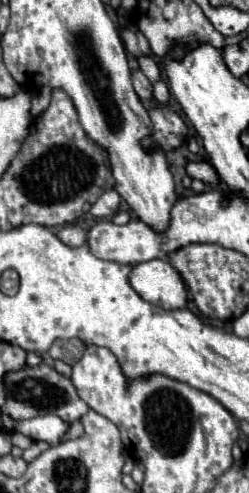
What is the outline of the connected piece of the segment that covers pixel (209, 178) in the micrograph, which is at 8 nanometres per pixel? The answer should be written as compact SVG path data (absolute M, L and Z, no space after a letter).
M190 161L186 165L186 173L188 177L192 179L200 179L212 187L218 187L220 185L220 179L218 179L218 173L212 171L212 165L206 163L206 161Z

